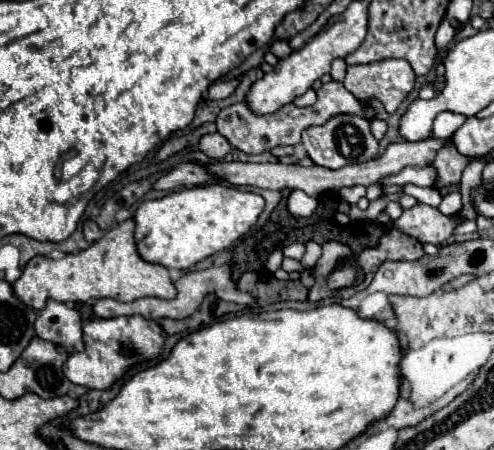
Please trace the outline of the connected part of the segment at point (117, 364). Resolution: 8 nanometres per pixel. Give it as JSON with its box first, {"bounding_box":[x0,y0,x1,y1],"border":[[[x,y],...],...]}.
{"bounding_box":[63,316,165,390],"border":[[[117,316],[109,320],[93,318],[83,326],[85,350],[75,352],[63,364],[65,376],[89,390],[109,390],[133,364],[157,360],[165,346],[165,332],[157,320],[145,320],[143,316]]]}

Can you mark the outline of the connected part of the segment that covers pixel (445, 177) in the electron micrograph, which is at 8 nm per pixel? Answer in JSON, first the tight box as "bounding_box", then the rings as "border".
{"bounding_box":[433,144,469,188],"border":[[[445,144],[445,148],[441,148],[441,152],[437,152],[437,158],[433,162],[433,168],[437,172],[435,178],[435,188],[445,188],[451,184],[459,184],[461,180],[461,172],[463,168],[469,164],[469,158],[459,154],[457,148],[453,148],[453,144]]]}

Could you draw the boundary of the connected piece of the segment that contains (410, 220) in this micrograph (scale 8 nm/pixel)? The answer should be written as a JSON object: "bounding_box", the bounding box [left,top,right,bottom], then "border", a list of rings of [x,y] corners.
{"bounding_box":[393,204,459,244],"border":[[[417,204],[411,210],[405,210],[399,220],[393,222],[395,228],[403,230],[409,236],[415,236],[419,242],[441,244],[453,234],[453,228],[459,224],[451,216],[443,216],[437,208],[427,204]]]}

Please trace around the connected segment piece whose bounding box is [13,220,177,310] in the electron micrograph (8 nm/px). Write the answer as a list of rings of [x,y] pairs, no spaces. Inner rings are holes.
[[[125,220],[113,228],[109,228],[101,240],[93,242],[87,250],[79,252],[79,254],[65,254],[59,260],[47,258],[47,256],[35,256],[27,262],[21,278],[13,284],[13,292],[19,300],[23,300],[27,306],[41,310],[45,308],[47,300],[59,300],[59,302],[89,302],[89,300],[99,300],[99,298],[115,298],[119,302],[131,302],[143,296],[155,296],[155,298],[173,298],[177,296],[177,290],[169,278],[169,270],[165,266],[159,264],[151,264],[145,262],[135,246],[135,222],[133,220]]]

